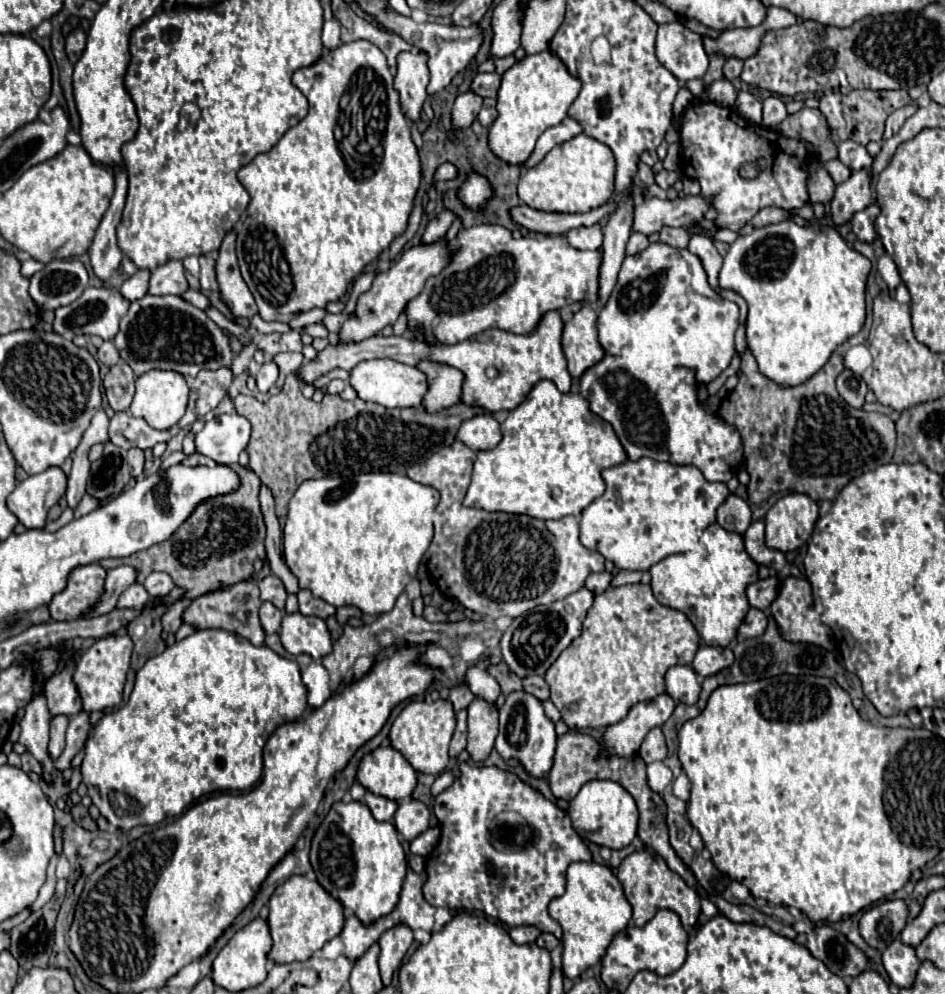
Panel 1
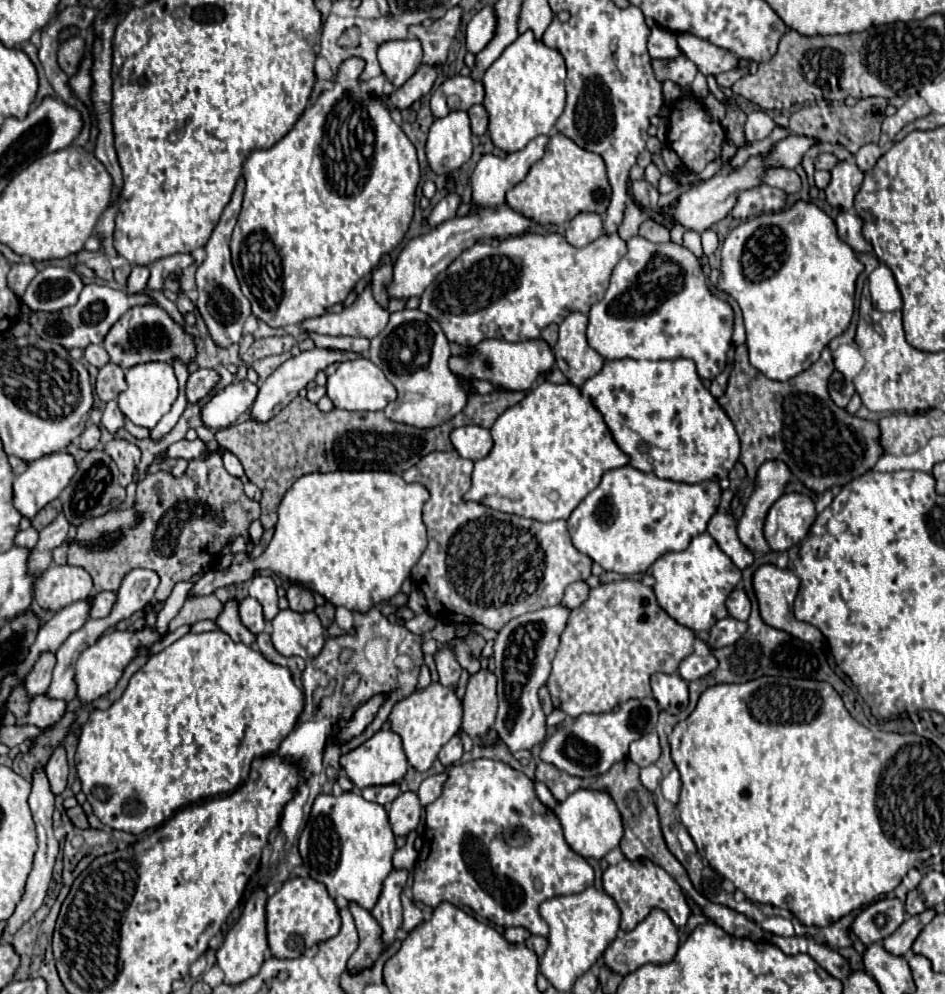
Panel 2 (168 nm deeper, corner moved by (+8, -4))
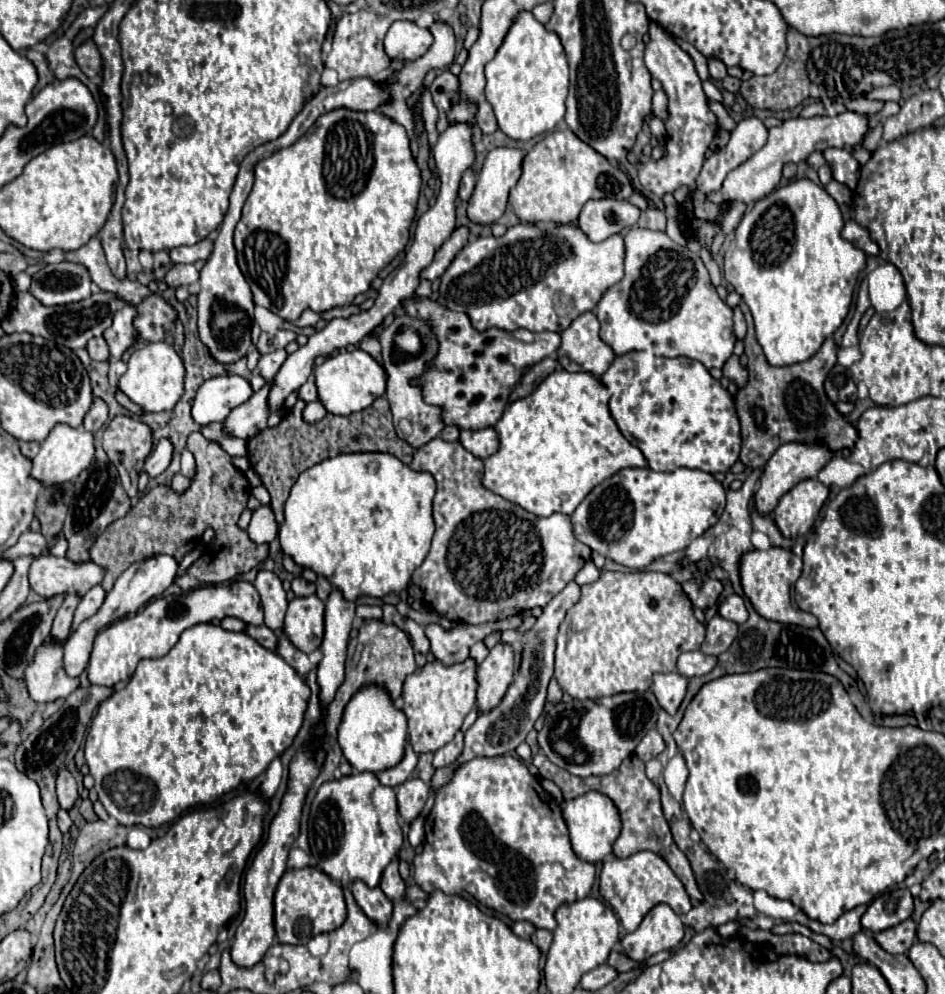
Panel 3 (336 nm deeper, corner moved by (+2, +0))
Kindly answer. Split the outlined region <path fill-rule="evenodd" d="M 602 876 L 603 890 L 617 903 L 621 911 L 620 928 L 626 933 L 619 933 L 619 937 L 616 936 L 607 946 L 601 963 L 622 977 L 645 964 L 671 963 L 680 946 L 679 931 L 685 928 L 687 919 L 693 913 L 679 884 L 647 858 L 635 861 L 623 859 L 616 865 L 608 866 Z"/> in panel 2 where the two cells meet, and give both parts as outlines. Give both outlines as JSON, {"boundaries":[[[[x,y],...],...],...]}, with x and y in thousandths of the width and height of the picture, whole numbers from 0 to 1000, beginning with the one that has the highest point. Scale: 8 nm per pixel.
{"boundaries":[[[[677,863],[672,866],[659,864],[652,870],[643,871],[637,881],[638,895],[653,908],[653,912],[657,916],[656,934],[661,938],[672,935],[689,919],[690,914],[704,916],[719,937],[725,934],[727,925],[733,919],[714,884],[685,863]]],[[[690,914],[689,919],[672,935],[655,939],[655,943],[652,942],[651,946],[642,952],[636,969],[658,983],[670,979],[675,973],[683,970],[706,971],[712,967],[720,952],[719,941],[717,934],[704,916]]]]}

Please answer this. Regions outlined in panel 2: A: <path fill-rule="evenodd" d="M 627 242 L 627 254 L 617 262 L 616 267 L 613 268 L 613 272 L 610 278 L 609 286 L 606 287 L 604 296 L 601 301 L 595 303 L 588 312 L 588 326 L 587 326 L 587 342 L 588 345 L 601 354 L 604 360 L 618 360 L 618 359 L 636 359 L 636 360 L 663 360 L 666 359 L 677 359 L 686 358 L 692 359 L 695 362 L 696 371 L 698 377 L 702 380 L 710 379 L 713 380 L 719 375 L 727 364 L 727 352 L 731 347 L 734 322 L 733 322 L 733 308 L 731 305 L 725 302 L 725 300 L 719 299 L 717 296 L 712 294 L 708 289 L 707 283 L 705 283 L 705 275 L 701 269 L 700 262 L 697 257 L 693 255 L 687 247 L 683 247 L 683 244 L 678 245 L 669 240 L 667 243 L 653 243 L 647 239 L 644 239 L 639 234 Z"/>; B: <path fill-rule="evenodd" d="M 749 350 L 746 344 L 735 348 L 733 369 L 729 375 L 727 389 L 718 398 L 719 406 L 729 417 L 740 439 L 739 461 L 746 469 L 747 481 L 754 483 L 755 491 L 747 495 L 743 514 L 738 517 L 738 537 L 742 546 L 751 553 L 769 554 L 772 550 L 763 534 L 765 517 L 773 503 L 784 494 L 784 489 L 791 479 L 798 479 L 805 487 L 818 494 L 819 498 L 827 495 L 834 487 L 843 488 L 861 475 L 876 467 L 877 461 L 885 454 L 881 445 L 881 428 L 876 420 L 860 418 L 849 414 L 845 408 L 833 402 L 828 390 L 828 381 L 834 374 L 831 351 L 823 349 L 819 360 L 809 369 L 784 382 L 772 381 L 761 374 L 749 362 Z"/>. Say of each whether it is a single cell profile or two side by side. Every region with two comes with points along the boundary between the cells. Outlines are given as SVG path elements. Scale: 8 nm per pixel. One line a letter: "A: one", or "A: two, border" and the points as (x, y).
A: one
B: two, border (792, 478), (788, 468), (781, 461), (766, 461), (756, 472), (754, 483)

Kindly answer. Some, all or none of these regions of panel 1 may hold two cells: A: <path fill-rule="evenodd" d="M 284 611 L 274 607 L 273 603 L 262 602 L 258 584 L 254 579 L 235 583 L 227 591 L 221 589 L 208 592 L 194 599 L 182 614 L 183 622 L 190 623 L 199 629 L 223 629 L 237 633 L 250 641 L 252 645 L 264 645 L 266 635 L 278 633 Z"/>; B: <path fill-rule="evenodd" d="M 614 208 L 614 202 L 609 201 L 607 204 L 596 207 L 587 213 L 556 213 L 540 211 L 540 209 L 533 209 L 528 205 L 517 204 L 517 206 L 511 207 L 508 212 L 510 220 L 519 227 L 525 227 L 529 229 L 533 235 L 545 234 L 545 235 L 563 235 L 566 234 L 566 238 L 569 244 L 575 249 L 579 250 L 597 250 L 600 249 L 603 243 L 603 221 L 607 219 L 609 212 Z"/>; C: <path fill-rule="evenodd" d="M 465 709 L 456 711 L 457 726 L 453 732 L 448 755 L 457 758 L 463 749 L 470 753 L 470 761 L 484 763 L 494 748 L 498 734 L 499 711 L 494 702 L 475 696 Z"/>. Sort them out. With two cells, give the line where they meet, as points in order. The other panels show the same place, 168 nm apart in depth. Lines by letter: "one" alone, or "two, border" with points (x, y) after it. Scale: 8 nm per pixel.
A: two, border (262, 602), (259, 605), (257, 614), (262, 630), (266, 634)
B: two, border (602, 222), (595, 222), (588, 226), (576, 226), (565, 233)
C: two, border (468, 713), (467, 731), (466, 748)

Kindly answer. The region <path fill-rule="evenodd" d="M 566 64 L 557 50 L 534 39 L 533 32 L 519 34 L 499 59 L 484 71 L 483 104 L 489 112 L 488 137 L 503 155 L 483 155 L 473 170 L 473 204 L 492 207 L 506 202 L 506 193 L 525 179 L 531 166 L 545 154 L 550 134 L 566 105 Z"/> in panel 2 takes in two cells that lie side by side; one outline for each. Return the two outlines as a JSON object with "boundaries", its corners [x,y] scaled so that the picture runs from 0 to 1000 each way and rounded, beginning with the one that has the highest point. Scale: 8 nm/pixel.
{"boundaries":[[[[564,32],[549,34],[528,59],[512,71],[511,105],[517,113],[516,138],[532,155],[546,154],[570,136],[584,135],[599,106],[599,64],[589,50],[565,39]]],[[[582,135],[570,136],[563,142],[560,142],[557,148],[546,152],[546,154],[538,154],[529,157],[520,155],[511,156],[509,161],[505,163],[501,171],[499,181],[497,181],[501,205],[507,205],[508,208],[513,209],[535,203],[537,192],[556,180],[562,167],[575,158],[581,139]]]]}

